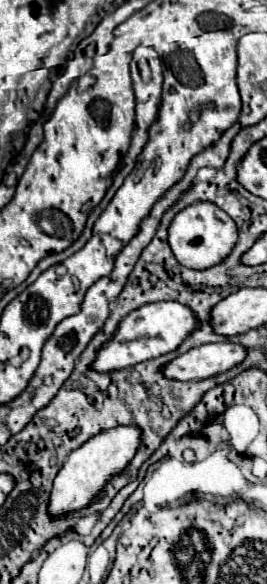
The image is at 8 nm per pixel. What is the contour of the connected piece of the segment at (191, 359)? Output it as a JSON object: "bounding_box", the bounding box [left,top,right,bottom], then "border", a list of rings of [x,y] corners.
{"bounding_box":[162,342,248,380],"border":[[[234,342],[202,344],[168,362],[162,372],[176,380],[204,380],[224,374],[246,358],[248,350]]]}

